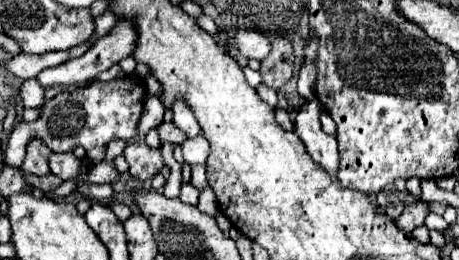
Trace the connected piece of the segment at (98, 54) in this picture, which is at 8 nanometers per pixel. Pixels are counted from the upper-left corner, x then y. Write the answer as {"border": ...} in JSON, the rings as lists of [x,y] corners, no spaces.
{"border":[[[117,22],[115,28],[107,36],[103,36],[99,42],[95,42],[83,56],[79,56],[75,60],[69,60],[69,62],[63,62],[63,64],[59,64],[55,68],[43,70],[37,76],[37,82],[43,86],[43,90],[53,88],[53,86],[71,86],[71,84],[87,82],[87,80],[95,78],[97,74],[101,74],[103,70],[117,64],[119,60],[123,60],[125,56],[131,56],[133,48],[135,48],[135,28],[133,28],[133,24],[131,22]]]}

